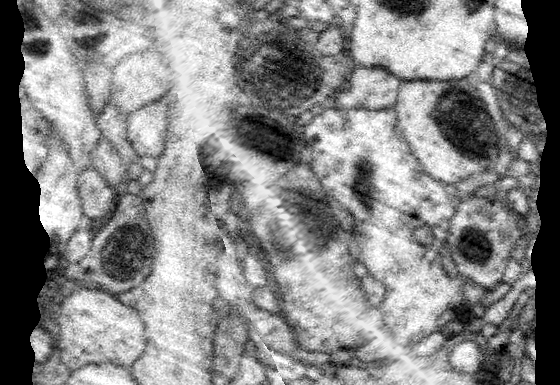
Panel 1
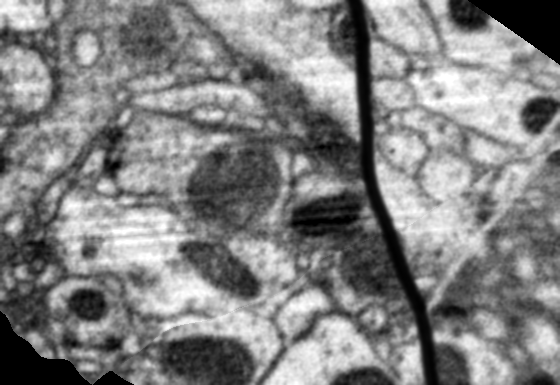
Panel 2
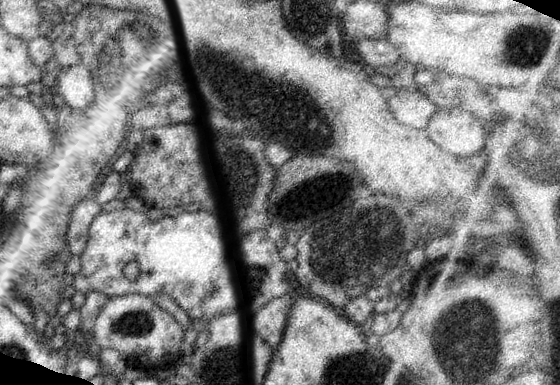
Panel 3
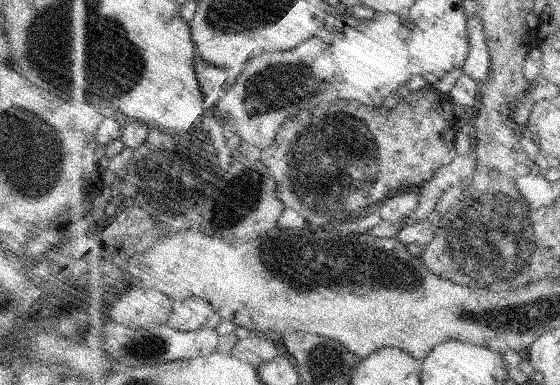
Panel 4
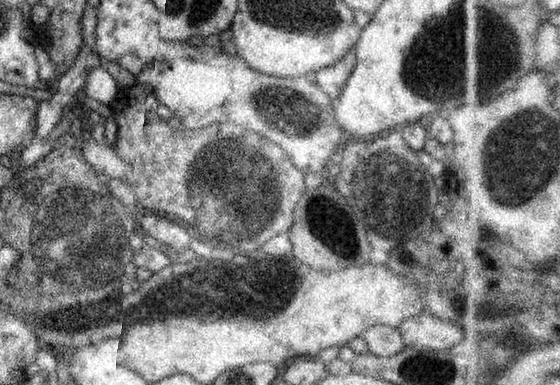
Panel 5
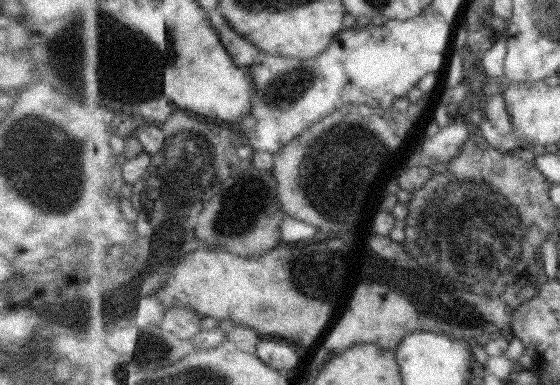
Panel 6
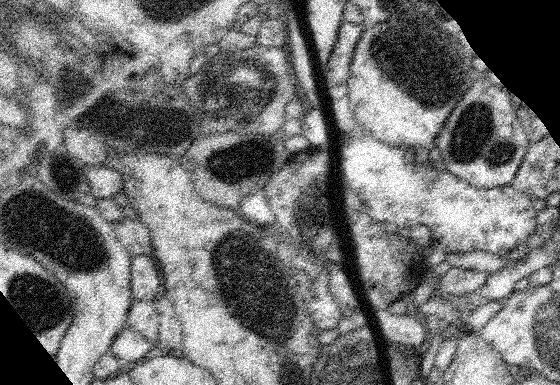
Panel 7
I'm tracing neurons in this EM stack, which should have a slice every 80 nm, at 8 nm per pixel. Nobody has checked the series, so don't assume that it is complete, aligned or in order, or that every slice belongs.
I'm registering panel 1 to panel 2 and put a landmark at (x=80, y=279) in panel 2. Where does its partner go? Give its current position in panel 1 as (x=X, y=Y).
(x=464, y=273)

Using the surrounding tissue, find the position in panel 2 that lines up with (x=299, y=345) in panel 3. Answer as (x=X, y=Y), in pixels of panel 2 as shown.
(x=307, y=344)

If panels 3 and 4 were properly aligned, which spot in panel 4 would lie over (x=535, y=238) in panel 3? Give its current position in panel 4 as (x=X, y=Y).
(x=15, y=266)

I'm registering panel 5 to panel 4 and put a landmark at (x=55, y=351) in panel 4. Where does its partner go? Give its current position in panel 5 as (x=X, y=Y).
(x=511, y=376)

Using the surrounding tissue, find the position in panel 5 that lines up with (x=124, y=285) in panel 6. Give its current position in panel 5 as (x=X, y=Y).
(x=442, y=281)

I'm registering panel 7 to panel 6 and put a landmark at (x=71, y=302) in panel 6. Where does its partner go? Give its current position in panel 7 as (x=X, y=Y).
(x=81, y=76)

